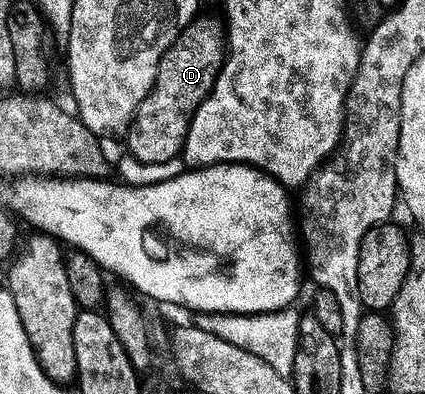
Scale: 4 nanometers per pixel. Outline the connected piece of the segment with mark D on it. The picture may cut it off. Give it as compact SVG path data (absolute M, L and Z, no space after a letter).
M203 19L193 21L172 44L170 51L166 51L158 67L158 79L126 133L128 149L134 160L144 164L141 166L169 166L175 157L177 160L181 156L182 149L179 144L168 145L168 133L176 143L182 143L188 138L192 117L214 91L225 56L225 30L221 26L219 29L214 22Z

